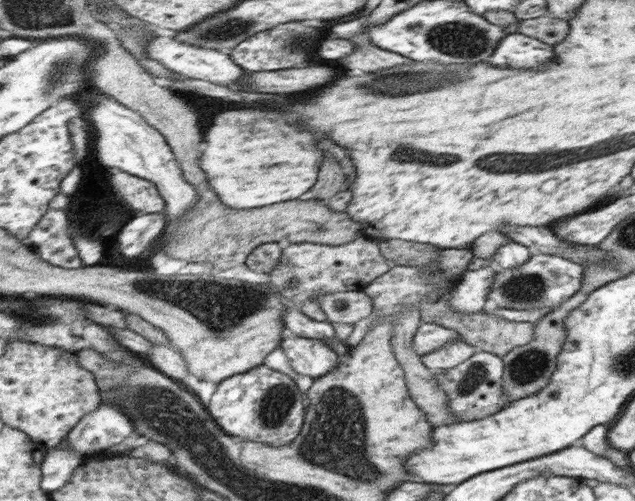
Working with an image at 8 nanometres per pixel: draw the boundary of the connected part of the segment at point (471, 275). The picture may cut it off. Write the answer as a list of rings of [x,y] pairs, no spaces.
[[[493,263],[480,270],[466,270],[462,281],[452,291],[447,304],[454,313],[474,314],[481,312],[488,298],[488,291],[496,279],[497,266]]]

